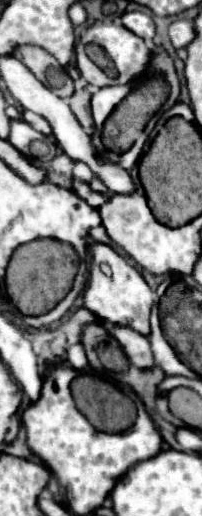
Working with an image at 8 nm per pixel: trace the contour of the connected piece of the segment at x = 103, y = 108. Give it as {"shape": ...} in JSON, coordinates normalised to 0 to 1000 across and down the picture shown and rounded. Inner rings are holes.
{"shape":[[[554,165],[505,169],[455,184],[455,227],[465,227],[465,258],[450,262],[460,283],[505,283],[495,258],[515,231],[574,211],[574,203],[653,176],[644,165]]]}

